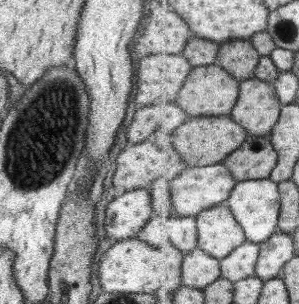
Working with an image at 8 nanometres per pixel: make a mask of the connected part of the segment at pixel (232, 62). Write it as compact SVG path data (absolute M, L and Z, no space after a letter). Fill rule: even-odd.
M232 39L225 42L220 52L220 64L242 81L257 77L257 69L264 54L251 39Z

